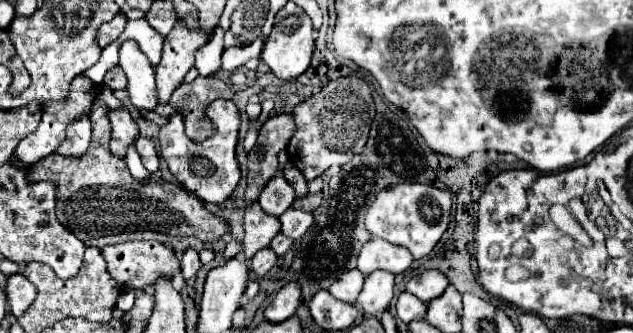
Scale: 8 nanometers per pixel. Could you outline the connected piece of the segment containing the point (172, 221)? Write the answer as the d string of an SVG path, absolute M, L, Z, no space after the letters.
M95 99L89 119L93 123L93 135L85 155L61 157L53 153L27 169L29 181L51 179L57 183L61 195L69 195L65 197L67 201L57 199L57 219L69 227L75 237L87 243L89 239L103 235L117 235L127 231L159 231L165 235L195 235L201 241L217 241L229 233L229 225L217 215L209 213L195 193L167 181L137 181L129 173L127 163L109 151L111 129L105 103Z

